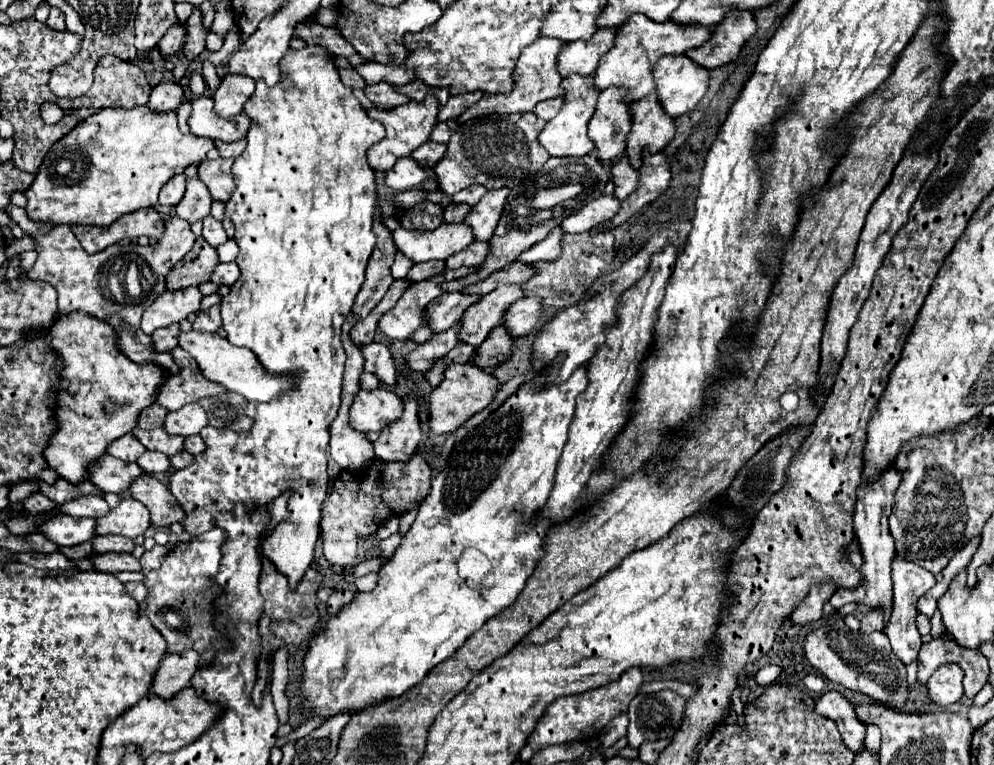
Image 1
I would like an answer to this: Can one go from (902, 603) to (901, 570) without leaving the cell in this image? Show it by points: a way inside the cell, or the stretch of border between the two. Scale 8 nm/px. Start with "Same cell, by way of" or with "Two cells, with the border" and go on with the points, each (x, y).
Same cell, by way of (900, 587)

